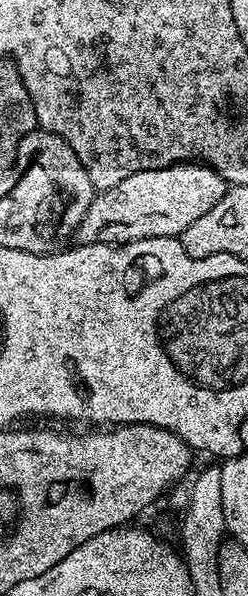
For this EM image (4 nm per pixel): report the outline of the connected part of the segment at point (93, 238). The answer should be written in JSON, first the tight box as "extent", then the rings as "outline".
{"extent":[75,162,228,246],"outline":[[[175,162],[166,168],[134,172],[134,176],[126,176],[114,188],[93,196],[82,224],[78,224],[75,241],[81,246],[124,246],[147,238],[179,238],[194,220],[210,212],[226,196],[228,188],[226,179],[203,162]]]}

